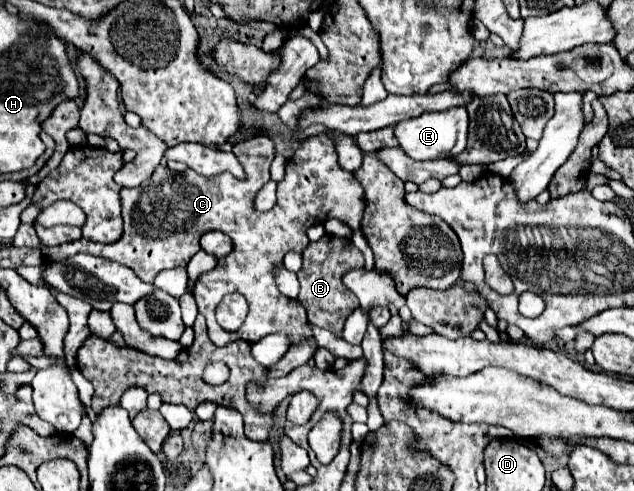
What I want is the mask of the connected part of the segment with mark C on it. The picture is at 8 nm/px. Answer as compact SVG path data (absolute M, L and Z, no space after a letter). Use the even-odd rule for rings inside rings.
M314 135L308 137L288 161L286 177L278 183L276 205L270 211L258 211L254 207L254 197L270 181L270 163L274 155L272 141L268 137L252 137L236 143L232 151L244 167L244 179L236 179L232 173L204 177L192 169L186 169L184 173L172 173L160 165L142 185L120 191L124 219L124 233L120 241L102 245L88 239L78 239L76 243L44 247L42 257L46 261L64 261L76 253L90 253L94 257L104 257L108 261L126 265L142 281L152 283L154 275L164 269L174 269L180 265L186 267L190 257L198 251L200 237L206 231L218 229L232 239L234 249L230 255L218 259L212 271L202 273L194 289L194 299L198 303L198 311L206 317L212 343L220 347L238 339L256 343L272 331L288 331L292 343L312 337L312 331L306 325L306 311L302 303L294 303L294 299L286 299L278 291L276 267L282 265L282 259L288 251L304 253L308 247L308 227L314 223L324 223L328 215L332 215L332 209L336 219L346 223L352 231L358 231L364 211L362 187L352 173L338 165L334 141L328 135ZM234 291L244 293L250 313L238 331L228 333L216 323L214 311L222 297Z

